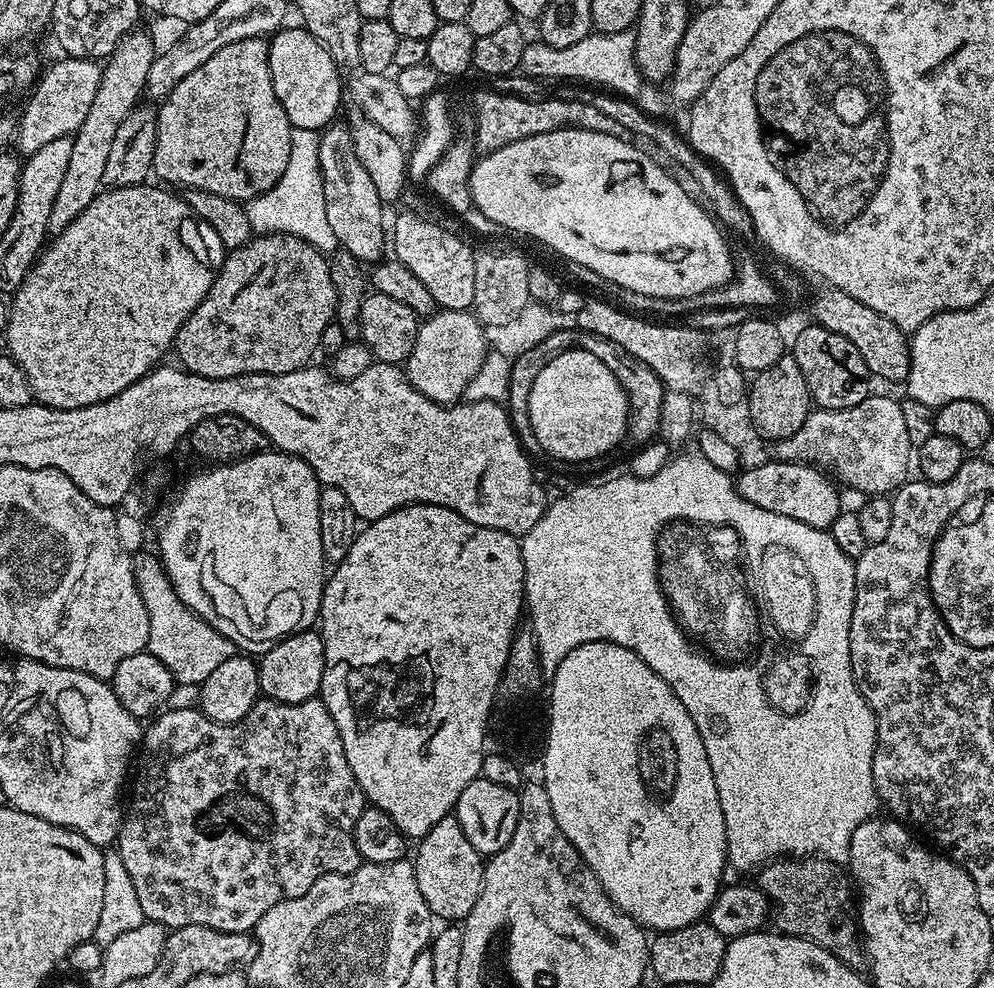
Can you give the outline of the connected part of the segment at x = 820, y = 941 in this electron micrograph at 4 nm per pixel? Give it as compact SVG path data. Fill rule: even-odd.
M822 856L776 858L765 863L758 875L758 886L768 895L774 909L775 931L814 942L854 969L865 967L864 949L853 917L848 917L848 907L854 904L854 888L849 873L841 865Z

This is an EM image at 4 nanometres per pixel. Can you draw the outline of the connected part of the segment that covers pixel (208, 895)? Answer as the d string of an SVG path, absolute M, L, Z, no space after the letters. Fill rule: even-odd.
M260 698L241 720L233 724L214 722L196 706L171 708L161 711L151 721L153 724L143 729L138 763L134 768L136 781L132 784L132 801L128 808L126 804L118 837L122 863L130 874L147 919L163 924L168 930L182 926L210 926L219 932L251 933L266 910L270 910L278 902L306 894L306 890L310 890L310 886L314 886L318 878L326 874L351 874L360 868L362 861L358 846L354 846L352 831L358 814L362 814L366 807L366 801L364 792L350 770L350 762L346 762L338 726L334 726L334 718L330 718L323 699L313 698L297 704L283 704L277 700Z

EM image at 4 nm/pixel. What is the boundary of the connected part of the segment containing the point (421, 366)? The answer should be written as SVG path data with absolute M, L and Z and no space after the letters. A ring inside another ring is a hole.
M437 310L421 323L414 350L406 361L408 381L426 398L439 404L454 404L463 397L466 386L482 366L490 345L484 341L485 325L471 311Z

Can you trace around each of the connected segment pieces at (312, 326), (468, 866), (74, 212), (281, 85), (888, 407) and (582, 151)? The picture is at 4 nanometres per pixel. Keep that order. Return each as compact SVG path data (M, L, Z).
M270 232L267 235L253 235L247 244L241 248L229 251L224 257L224 265L220 268L220 273L214 278L214 286L202 298L202 302L189 314L186 322L178 330L176 342L174 345L174 356L178 359L179 367L185 372L193 372L195 376L202 378L234 378L235 376L249 376L250 374L286 374L299 368L305 367L312 355L316 356L322 332L328 324L333 323L336 315L336 295L334 294L334 282L330 282L330 270L325 253L316 249L310 242L304 241L300 237L294 237L290 233Z
M452 814L442 818L442 822L434 822L432 829L419 837L417 844L420 845L414 848L416 881L426 906L437 921L464 921L470 910L474 910L474 902L478 902L484 885L485 857L474 850L474 846L470 846L470 838L462 834L462 826Z
M137 30L126 38L103 61L100 73L98 94L90 106L90 114L86 114L86 122L72 136L72 153L66 166L66 178L62 178L62 186L54 198L54 207L50 209L48 236L56 237L59 232L66 230L90 202L100 195L104 188L102 173L106 162L110 159L110 146L118 134L118 126L126 122L133 108L141 103L146 92L146 74L150 74L150 66L158 54L157 41L153 40L147 31Z
M303 26L288 27L281 27L280 31L271 37L268 45L270 78L274 82L274 94L282 110L286 110L286 118L292 123L293 128L323 130L337 119L340 88L342 92L341 69L334 62L334 58L326 54L324 47Z
M869 394L862 402L858 402L858 406L842 410L822 408L809 412L806 422L802 422L801 428L796 433L790 434L790 438L775 441L771 448L770 456L773 460L811 462L825 469L832 468L831 475L841 485L849 484L854 491L864 492L865 497L895 493L896 489L909 479L908 459L911 461L914 456L914 446L906 430L906 418L902 418L900 400L896 398L891 400L888 396L876 396L876 394Z
M563 128L554 130L550 134L534 134L530 138L510 142L498 150L481 155L469 175L469 194L472 195L472 200L476 203L478 210L486 218L490 218L490 221L496 223L500 230L509 228L512 232L533 236L538 243L553 248L560 256L565 256L570 263L577 264L580 268L589 268L590 271L597 272L602 279L617 284L620 290L633 291L634 294L652 295L662 299L700 298L704 292L722 287L733 277L733 250L729 248L729 241L726 239L721 225L692 199L683 183L667 173L663 163L655 164L647 156L648 154L645 149L630 146L618 138L610 138L610 134L598 134L590 130Z

